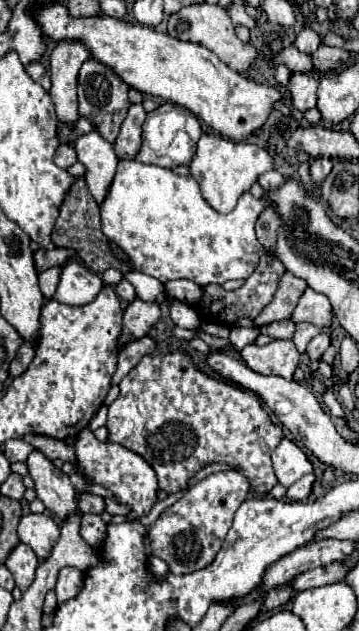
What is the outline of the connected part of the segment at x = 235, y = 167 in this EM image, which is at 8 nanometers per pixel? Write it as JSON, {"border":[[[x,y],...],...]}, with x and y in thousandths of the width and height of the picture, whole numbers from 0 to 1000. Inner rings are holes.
{"border":[[[565,212],[549,225],[549,244],[526,260],[532,279],[554,288],[565,314],[604,336],[643,336],[677,304],[688,304],[733,273],[760,269],[760,250],[744,238],[699,225],[655,225],[610,212]]]}

